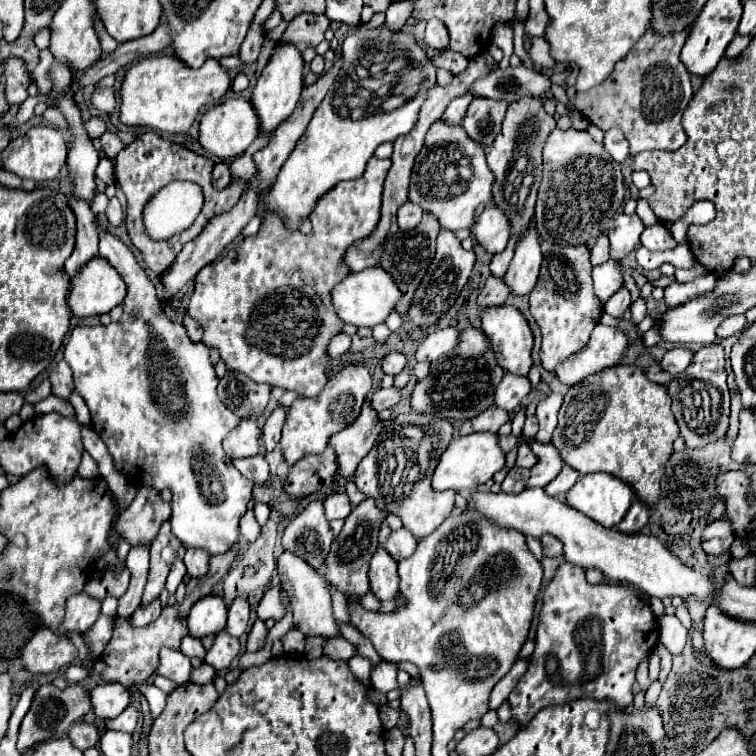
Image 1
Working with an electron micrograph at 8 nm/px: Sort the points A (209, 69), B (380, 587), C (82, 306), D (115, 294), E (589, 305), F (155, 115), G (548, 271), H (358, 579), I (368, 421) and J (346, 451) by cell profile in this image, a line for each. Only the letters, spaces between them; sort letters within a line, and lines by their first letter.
A F
B
C D
E G
H
I J

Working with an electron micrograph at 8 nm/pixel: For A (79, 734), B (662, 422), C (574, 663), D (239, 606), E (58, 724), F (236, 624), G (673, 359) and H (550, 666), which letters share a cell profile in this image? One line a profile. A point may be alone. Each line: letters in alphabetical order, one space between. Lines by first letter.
A
B
C H
D F
E
G

